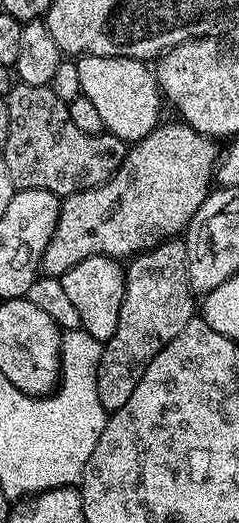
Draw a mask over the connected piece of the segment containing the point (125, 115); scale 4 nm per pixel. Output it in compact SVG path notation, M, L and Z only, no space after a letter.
M82 56L77 60L79 66L79 86L81 94L87 98L87 102L95 105L95 111L99 118L103 118L103 126L106 132L117 136L126 142L142 140L147 134L151 134L157 127L161 116L161 104L163 105L163 93L157 84L154 69L144 60L132 60L126 56Z

